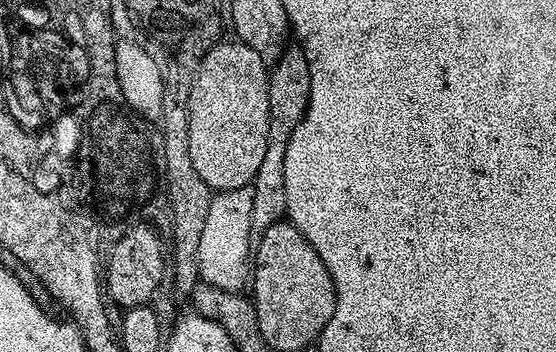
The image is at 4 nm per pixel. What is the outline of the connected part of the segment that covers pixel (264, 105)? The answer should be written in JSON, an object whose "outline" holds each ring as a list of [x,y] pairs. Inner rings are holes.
{"outline":[[[238,45],[220,47],[220,57],[210,55],[204,63],[220,73],[218,79],[212,73],[194,85],[192,108],[188,110],[190,159],[213,191],[236,190],[254,181],[265,157],[270,125],[268,65],[260,54]],[[224,67],[230,67],[230,75],[224,75]]]}

